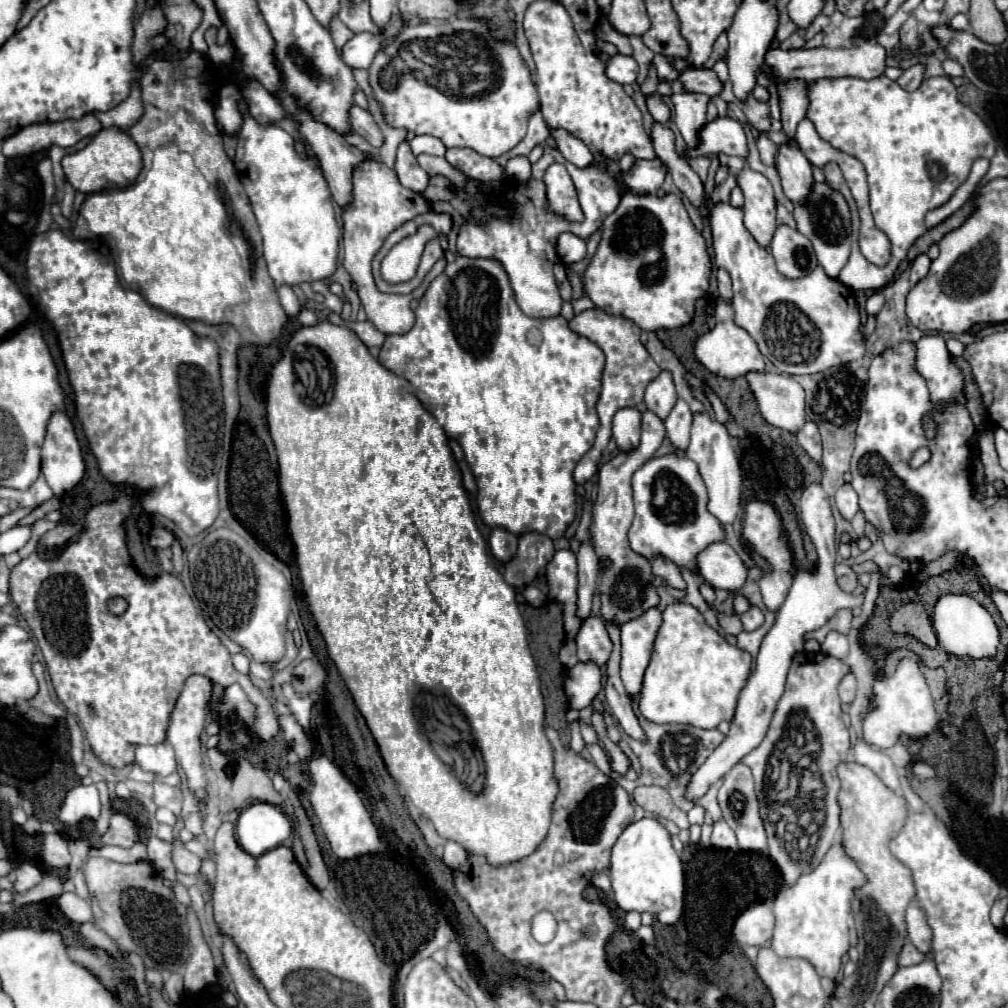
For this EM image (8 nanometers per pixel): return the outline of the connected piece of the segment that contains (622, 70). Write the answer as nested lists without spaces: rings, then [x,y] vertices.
[[[617,54],[607,62],[607,76],[619,84],[635,84],[637,72],[637,62],[631,56]]]

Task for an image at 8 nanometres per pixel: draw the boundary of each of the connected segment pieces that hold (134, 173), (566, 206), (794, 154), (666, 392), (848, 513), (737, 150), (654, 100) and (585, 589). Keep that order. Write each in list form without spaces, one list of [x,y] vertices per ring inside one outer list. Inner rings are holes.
[[[115,126],[103,128],[91,138],[91,142],[83,150],[67,154],[63,158],[63,170],[67,180],[73,184],[75,190],[85,194],[113,190],[113,188],[127,188],[137,180],[141,166],[143,164],[141,164],[139,146],[131,140],[131,136],[125,130]]]
[[[551,164],[543,176],[547,210],[555,216],[563,216],[569,222],[581,222],[583,212],[577,202],[577,192],[573,188],[571,176],[563,164]]]
[[[777,146],[777,172],[781,176],[785,196],[793,204],[805,202],[805,196],[809,196],[809,188],[813,186],[813,174],[809,160],[797,146]]]
[[[661,372],[645,390],[645,406],[653,414],[657,414],[661,420],[665,420],[671,412],[671,408],[677,402],[675,386],[669,372]]]
[[[843,484],[843,486],[835,492],[835,504],[837,504],[837,510],[841,512],[841,516],[843,516],[845,520],[851,520],[851,518],[859,512],[857,494],[853,492],[851,484]]]
[[[717,118],[699,130],[699,148],[689,150],[689,156],[717,156],[719,152],[729,156],[747,158],[749,146],[741,122],[733,118]]]
[[[653,94],[653,96],[647,98],[647,108],[649,108],[649,114],[653,116],[655,122],[665,124],[669,120],[669,116],[671,116],[669,106],[663,102],[663,98],[659,94]]]
[[[589,542],[581,544],[577,552],[579,562],[579,586],[577,586],[577,618],[583,622],[591,616],[591,602],[599,582],[599,560]]]

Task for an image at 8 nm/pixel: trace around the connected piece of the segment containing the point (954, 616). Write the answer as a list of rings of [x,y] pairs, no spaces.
[[[945,594],[939,598],[933,612],[933,628],[937,632],[939,644],[965,662],[973,662],[977,658],[995,656],[999,644],[999,630],[991,618],[991,614],[971,596],[965,594]]]

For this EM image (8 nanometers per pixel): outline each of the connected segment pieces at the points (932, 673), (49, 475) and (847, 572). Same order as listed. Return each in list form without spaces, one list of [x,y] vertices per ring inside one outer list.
[[[923,668],[925,670],[925,676],[929,680],[929,686],[931,686],[931,692],[933,692],[933,698],[939,700],[945,692],[945,672],[941,668],[937,670],[931,670],[931,668]]]
[[[53,414],[41,448],[41,462],[41,472],[57,498],[63,496],[63,492],[75,488],[83,478],[85,464],[81,444],[67,414]]]
[[[837,564],[837,566],[835,566],[835,572],[837,572],[837,578],[839,578],[839,586],[841,586],[845,592],[853,592],[859,582],[855,582],[857,574],[851,570],[851,566],[847,568],[847,564]]]

